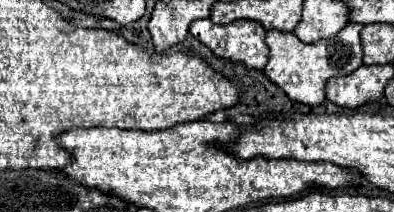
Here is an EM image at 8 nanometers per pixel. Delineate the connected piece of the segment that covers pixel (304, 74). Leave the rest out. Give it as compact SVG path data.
M347 25L331 39L323 39L317 43L303 43L295 37L295 33L279 33L267 31L267 47L269 61L265 65L265 75L279 85L293 101L305 105L321 105L325 101L325 83L337 75L349 75L351 71L363 65L363 49L361 49L361 33L363 25Z

